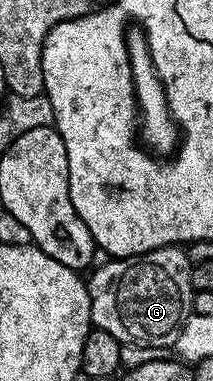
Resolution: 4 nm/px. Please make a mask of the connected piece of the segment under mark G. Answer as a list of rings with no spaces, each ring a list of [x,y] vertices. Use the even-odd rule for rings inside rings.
[[[170,244],[151,253],[141,253],[138,257],[110,259],[107,262],[107,265],[99,264],[88,277],[93,328],[108,331],[108,335],[112,335],[122,346],[138,345],[155,351],[166,349],[169,345],[170,348],[177,346],[180,331],[194,313],[195,291],[189,252]]]

